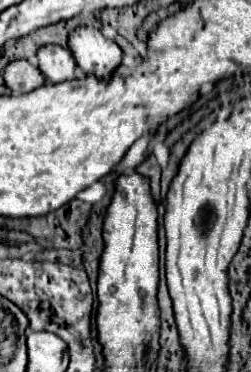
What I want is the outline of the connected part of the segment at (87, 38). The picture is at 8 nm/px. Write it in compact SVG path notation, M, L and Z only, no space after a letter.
M78 26L68 34L68 48L86 74L108 78L122 62L122 50L98 28Z

